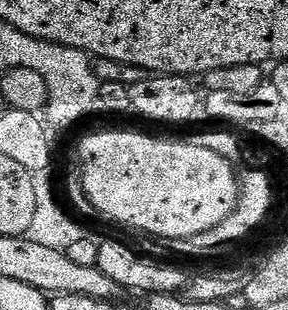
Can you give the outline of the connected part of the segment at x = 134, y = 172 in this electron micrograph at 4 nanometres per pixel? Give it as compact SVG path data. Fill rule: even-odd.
M98 131L95 135L86 135L79 141L76 159L82 166L84 193L87 194L88 201L95 207L99 216L107 215L108 218L115 219L116 222L123 223L126 227L135 227L138 231L159 235L163 241L196 237L200 233L212 229L212 225L220 225L220 221L224 221L224 217L228 217L228 213L232 213L232 209L238 203L240 179L236 171L234 175L235 164L231 160L220 157L220 153L212 153L212 149L204 149L193 141L177 143L174 139L157 139L154 135L141 135L138 131Z

